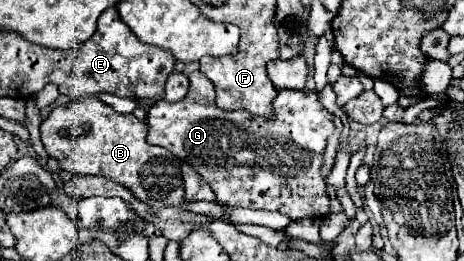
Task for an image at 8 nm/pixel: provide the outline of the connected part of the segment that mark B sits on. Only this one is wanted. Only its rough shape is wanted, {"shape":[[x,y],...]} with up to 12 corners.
{"shape":[[95,96],[57,106],[41,142],[71,174],[183,202],[181,160]]}

